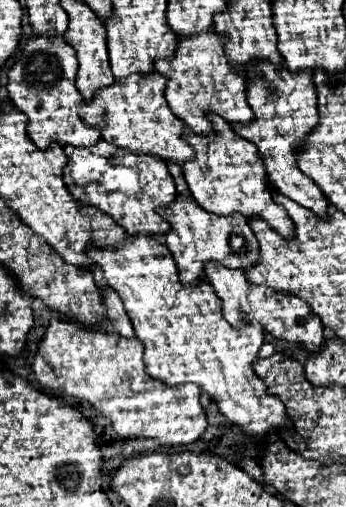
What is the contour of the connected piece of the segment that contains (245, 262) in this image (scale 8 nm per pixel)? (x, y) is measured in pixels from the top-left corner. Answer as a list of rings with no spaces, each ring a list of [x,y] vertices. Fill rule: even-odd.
[[[177,196],[177,200],[171,206],[165,206],[159,210],[159,214],[171,224],[171,230],[165,236],[167,248],[173,254],[173,260],[179,268],[179,276],[185,286],[195,288],[205,278],[205,264],[217,262],[225,268],[233,270],[249,270],[257,264],[259,258],[259,244],[257,238],[249,226],[249,220],[241,214],[231,216],[217,216],[205,212],[199,204],[195,204],[193,198]]]

